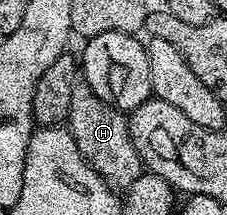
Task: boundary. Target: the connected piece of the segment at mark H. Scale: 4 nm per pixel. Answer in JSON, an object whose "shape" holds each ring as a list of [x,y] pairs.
{"shape":[[[77,81],[74,93],[70,93],[70,113],[66,126],[82,157],[105,179],[113,191],[123,193],[134,185],[134,181],[138,181],[145,166],[130,137],[128,115],[117,109],[113,103],[102,101],[102,97],[98,97],[98,93],[94,93],[86,82]]]}

